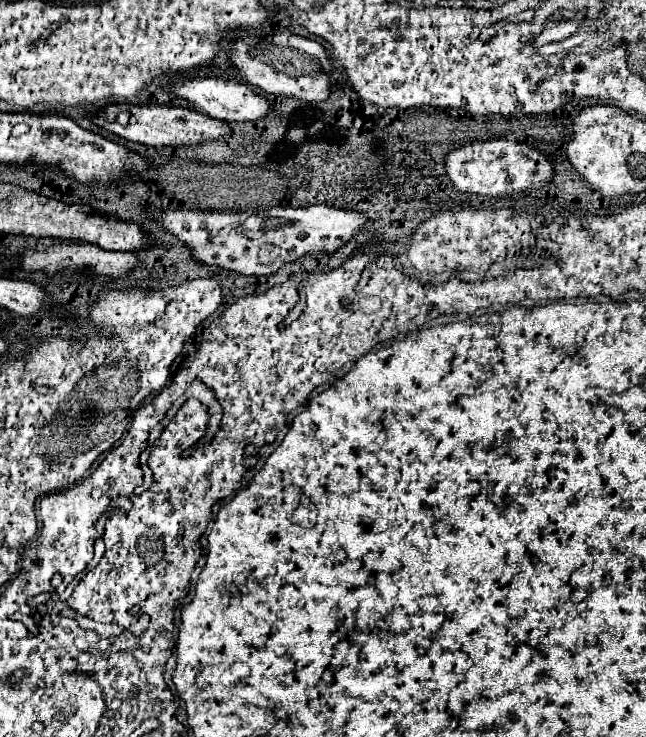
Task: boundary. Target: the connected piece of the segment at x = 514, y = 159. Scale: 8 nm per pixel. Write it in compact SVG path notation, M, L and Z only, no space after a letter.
M489 139L465 143L457 149L451 149L445 155L445 173L459 191L499 197L547 185L553 175L553 165L547 161L543 153L525 143L507 139Z

